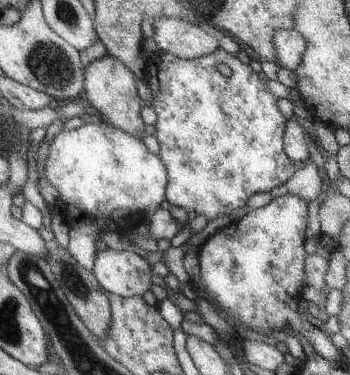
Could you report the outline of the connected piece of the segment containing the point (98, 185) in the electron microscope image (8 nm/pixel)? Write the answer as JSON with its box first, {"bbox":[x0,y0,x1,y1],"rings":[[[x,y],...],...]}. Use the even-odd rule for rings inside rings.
{"bbox":[36,121,169,271],"rings":[[[106,121],[83,123],[76,129],[61,130],[50,145],[45,144],[40,156],[36,156],[36,171],[58,190],[58,205],[66,225],[70,227],[66,248],[82,267],[91,271],[98,252],[96,241],[102,240],[103,233],[126,232],[134,225],[148,221],[154,212],[166,205],[165,191],[169,178],[165,162],[159,155],[150,152],[140,138]]]}

